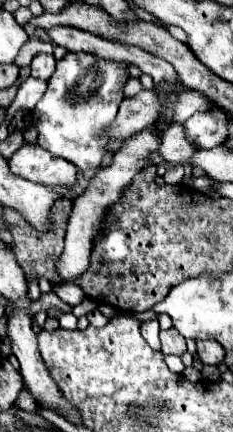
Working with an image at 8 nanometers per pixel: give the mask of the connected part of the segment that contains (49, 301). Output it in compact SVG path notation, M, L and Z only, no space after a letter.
M53 291L41 293L40 298L32 303L30 310L34 317L38 312L47 311L51 307L58 307L64 313L72 310L72 307L64 303Z

